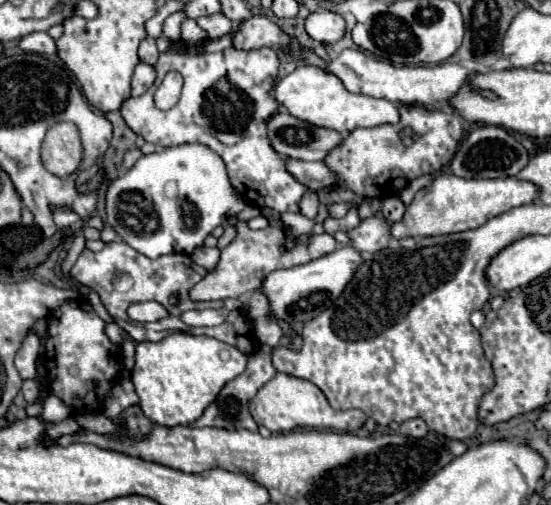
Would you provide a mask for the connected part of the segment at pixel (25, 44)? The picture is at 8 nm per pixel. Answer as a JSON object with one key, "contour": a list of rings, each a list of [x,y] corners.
{"contour":[[[34,32],[24,38],[20,38],[20,48],[24,52],[36,52],[36,54],[56,54],[54,40],[46,32]]]}

